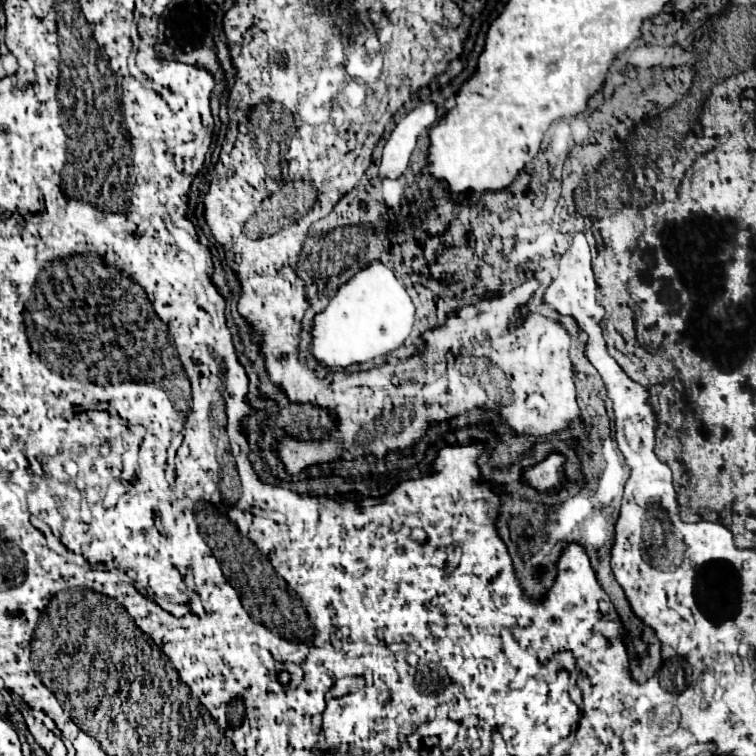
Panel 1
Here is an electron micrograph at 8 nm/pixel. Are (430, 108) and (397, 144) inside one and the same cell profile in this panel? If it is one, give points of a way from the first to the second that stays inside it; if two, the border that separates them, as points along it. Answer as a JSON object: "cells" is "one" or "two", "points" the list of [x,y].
{"cells":"one","points":[[412,126]]}

